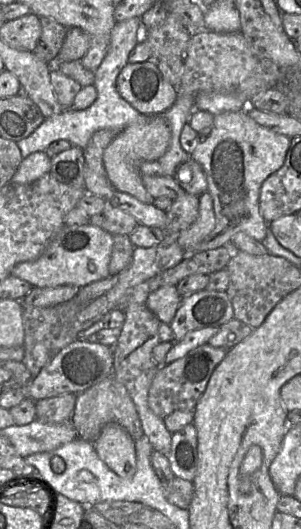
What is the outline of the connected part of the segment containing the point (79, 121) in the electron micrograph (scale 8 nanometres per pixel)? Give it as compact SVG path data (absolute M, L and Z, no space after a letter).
M133 17L117 22L111 33L110 47L94 73L93 86L97 90L97 99L88 108L82 110L65 109L58 115L45 118L44 122L27 138L17 143L23 158L31 153L45 151L47 147L57 140L68 140L72 145L84 149L92 135L102 129L111 130L116 135L133 123L147 122L151 116L142 115L132 107L117 90L117 77L124 66L129 63L129 54L140 39L141 21Z

